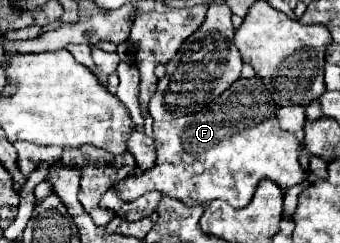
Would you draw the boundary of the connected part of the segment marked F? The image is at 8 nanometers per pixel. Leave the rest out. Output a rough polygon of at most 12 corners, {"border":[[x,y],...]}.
{"border":[[261,77],[157,123],[157,163],[115,183],[249,205],[307,181]]}

